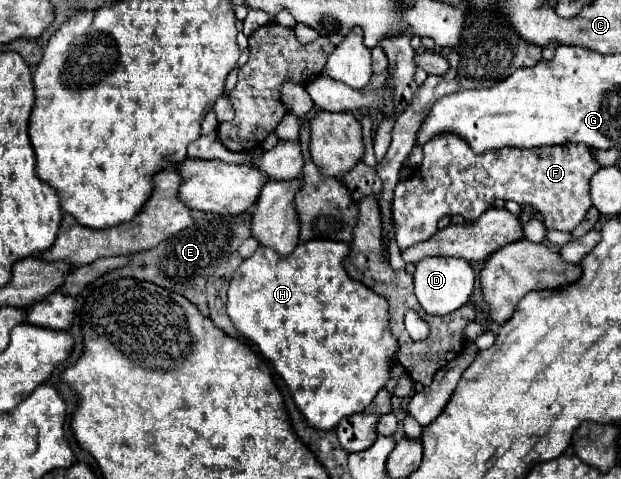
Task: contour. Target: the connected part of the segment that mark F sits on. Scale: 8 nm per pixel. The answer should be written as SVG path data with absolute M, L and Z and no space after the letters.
M435 136L423 146L425 158L421 164L421 176L411 176L405 182L395 186L393 196L393 218L397 224L397 244L399 248L409 248L413 244L429 240L437 232L437 222L441 216L461 214L465 220L479 218L487 208L491 208L493 198L515 200L519 204L531 204L537 208L545 220L549 230L563 230L573 232L577 228L587 210L593 206L589 196L589 180L601 168L595 160L591 148L585 144L569 144L559 148L499 148L499 152L485 152L483 156L475 156L459 136Z

